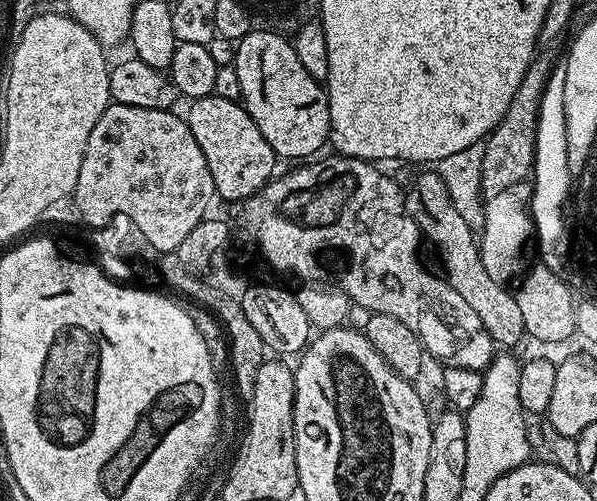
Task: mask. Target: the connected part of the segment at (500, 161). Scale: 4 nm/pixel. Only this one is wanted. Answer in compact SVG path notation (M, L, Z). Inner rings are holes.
M544 53L538 54L534 58L533 62L529 64L519 89L515 89L515 93L511 97L511 105L507 109L507 113L484 140L481 194L486 200L495 197L495 193L503 193L503 189L511 189L511 185L526 182L530 178L533 162L536 160L536 129L541 98L553 66L554 60L548 59Z

